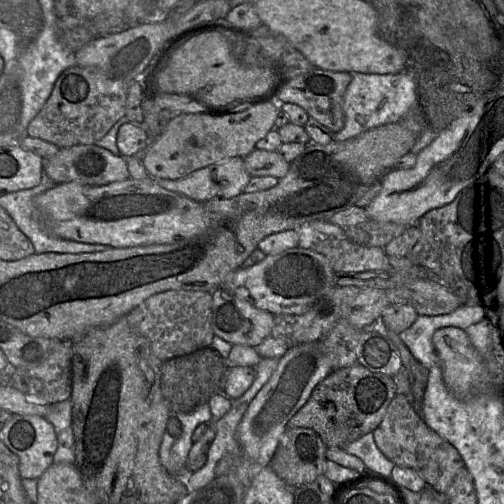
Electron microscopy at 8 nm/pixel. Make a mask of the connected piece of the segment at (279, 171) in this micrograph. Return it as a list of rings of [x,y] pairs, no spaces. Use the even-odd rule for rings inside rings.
[[[258,149],[244,157],[244,165],[251,177],[273,176],[278,179],[283,178],[290,168],[290,163],[277,151]]]

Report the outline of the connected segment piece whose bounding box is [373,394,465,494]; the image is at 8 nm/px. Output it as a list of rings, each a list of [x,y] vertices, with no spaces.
[[[395,395],[373,435],[378,449],[385,457],[394,465],[415,470],[438,494],[445,494],[458,472],[465,467],[458,451],[425,424],[403,395]]]

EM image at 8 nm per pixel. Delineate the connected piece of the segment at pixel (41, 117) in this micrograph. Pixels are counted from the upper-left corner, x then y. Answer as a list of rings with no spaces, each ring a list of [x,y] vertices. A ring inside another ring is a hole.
[[[96,67],[68,68],[56,80],[50,97],[29,122],[25,134],[51,142],[60,149],[95,144],[125,115],[127,85]]]

